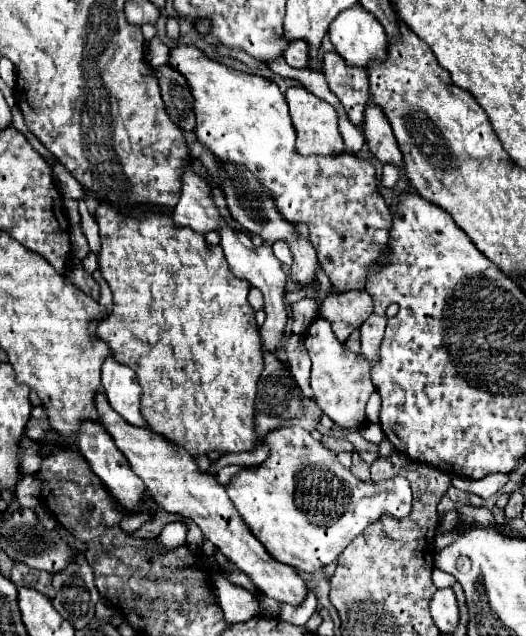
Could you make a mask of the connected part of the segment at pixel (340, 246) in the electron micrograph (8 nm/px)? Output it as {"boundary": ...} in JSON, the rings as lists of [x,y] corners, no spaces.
{"boundary":[[[176,47],[168,61],[174,69],[186,75],[196,109],[196,137],[198,141],[218,159],[232,161],[246,167],[262,187],[266,187],[276,203],[278,213],[292,225],[306,223],[310,229],[310,241],[318,251],[320,265],[336,291],[364,289],[368,275],[378,271],[378,261],[388,259],[390,249],[390,229],[392,211],[386,205],[382,193],[378,191],[376,167],[370,159],[344,153],[340,157],[304,157],[296,151],[296,129],[288,111],[286,97],[280,93],[278,85],[262,75],[250,75],[242,71],[228,69],[220,63],[204,57],[196,47]]]}

